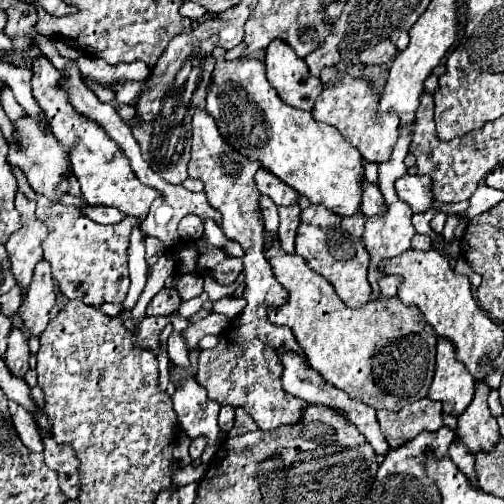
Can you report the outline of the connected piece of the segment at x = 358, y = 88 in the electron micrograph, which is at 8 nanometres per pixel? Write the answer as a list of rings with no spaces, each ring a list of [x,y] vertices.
[[[340,73],[338,81],[332,85],[324,85],[320,97],[316,99],[312,107],[312,117],[316,121],[334,125],[342,137],[360,149],[360,153],[366,157],[370,163],[384,163],[390,159],[392,149],[396,145],[396,139],[400,135],[400,117],[398,113],[380,113],[378,115],[378,105],[380,105],[380,95],[376,95],[366,79],[352,77],[348,73]]]

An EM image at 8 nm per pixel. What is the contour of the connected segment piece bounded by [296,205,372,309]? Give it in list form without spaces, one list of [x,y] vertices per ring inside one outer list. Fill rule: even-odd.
[[[310,205],[306,211],[302,211],[300,229],[296,235],[296,253],[306,259],[306,263],[320,275],[324,275],[336,289],[338,297],[350,307],[358,309],[370,301],[370,285],[366,279],[368,269],[368,251],[364,249],[364,243],[360,239],[348,239],[348,235],[340,229],[342,217],[326,209],[324,205]]]

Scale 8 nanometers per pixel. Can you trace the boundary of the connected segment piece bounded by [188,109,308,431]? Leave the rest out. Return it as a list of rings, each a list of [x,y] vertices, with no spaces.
[[[198,109],[194,113],[194,119],[192,119],[192,159],[188,163],[188,177],[200,179],[204,183],[204,193],[208,197],[208,203],[222,213],[222,231],[226,233],[228,239],[240,243],[240,247],[244,249],[244,277],[246,277],[246,291],[242,295],[246,299],[246,307],[218,335],[218,345],[210,351],[200,353],[198,383],[206,389],[206,393],[212,401],[216,401],[220,405],[242,407],[256,421],[256,425],[262,431],[274,431],[282,425],[296,425],[302,417],[304,407],[308,407],[308,403],[302,399],[288,397],[288,393],[282,387],[280,353],[304,355],[304,351],[288,327],[278,327],[278,325],[268,321],[268,309],[282,307],[288,301],[288,291],[276,281],[272,267],[270,267],[268,259],[264,257],[264,237],[262,237],[264,235],[264,219],[260,217],[260,207],[258,207],[260,191],[256,189],[256,183],[254,183],[254,173],[258,169],[260,169],[260,165],[256,165],[256,161],[244,161],[244,157],[240,157],[240,153],[236,153],[228,143],[222,141],[220,131],[216,129],[216,121],[214,121],[214,117],[208,115],[208,111]]]

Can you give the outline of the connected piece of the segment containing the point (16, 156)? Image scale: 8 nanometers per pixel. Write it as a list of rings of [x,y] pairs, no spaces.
[[[24,115],[18,121],[14,121],[16,147],[10,147],[8,151],[8,165],[18,167],[26,175],[30,187],[36,193],[46,195],[52,201],[58,201],[62,193],[70,191],[68,179],[66,179],[66,173],[70,171],[70,147],[60,145],[60,141],[46,131],[50,131],[50,127],[42,125],[30,115]]]

